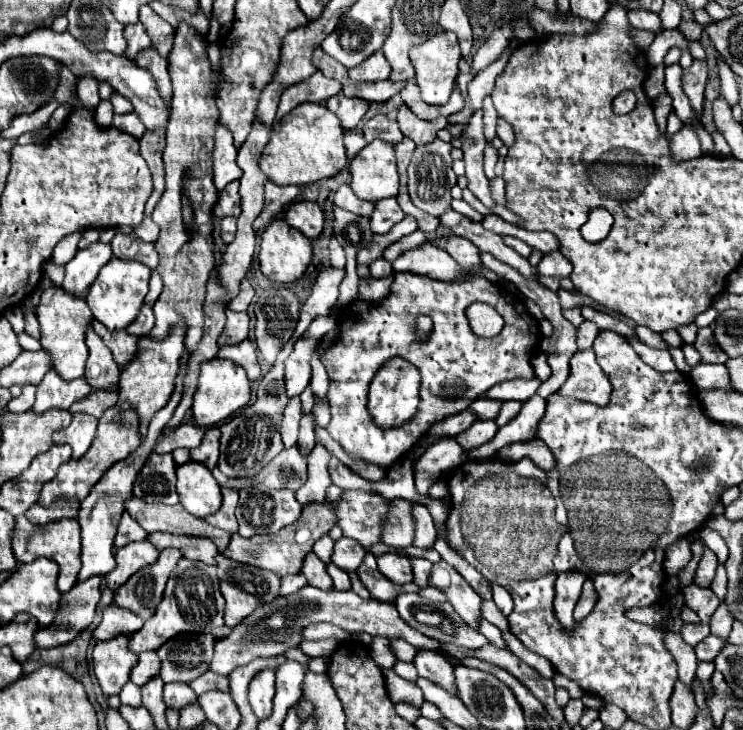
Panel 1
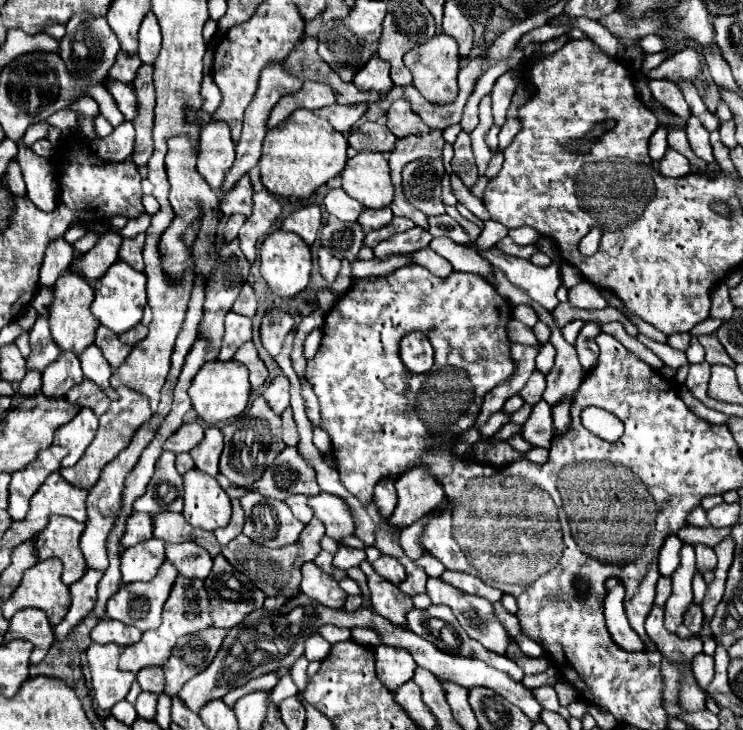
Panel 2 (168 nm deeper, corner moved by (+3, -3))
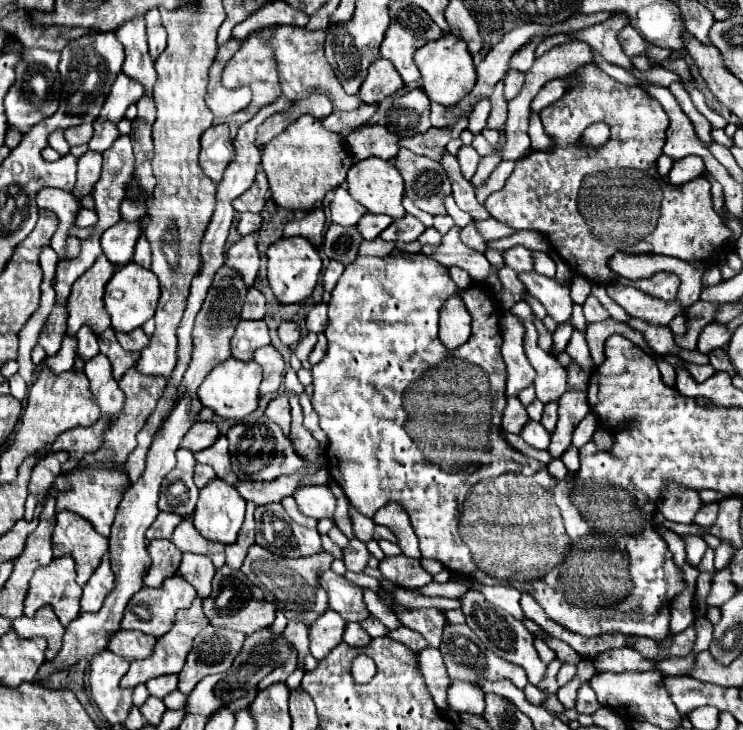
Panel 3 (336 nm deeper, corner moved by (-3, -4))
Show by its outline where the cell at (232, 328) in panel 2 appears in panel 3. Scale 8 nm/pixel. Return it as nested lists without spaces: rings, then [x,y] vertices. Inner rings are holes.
[[[241,319],[233,337],[231,337],[231,351],[233,351],[235,359],[249,361],[259,347],[269,345],[269,343],[271,341],[269,341],[265,321],[245,321],[245,319]]]

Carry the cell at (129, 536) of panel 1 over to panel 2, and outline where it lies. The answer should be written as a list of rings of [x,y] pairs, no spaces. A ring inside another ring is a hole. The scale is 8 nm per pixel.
[[[133,512],[131,518],[127,520],[127,530],[121,540],[123,548],[135,546],[135,544],[149,540],[149,538],[153,538],[153,516],[143,514],[143,512]]]

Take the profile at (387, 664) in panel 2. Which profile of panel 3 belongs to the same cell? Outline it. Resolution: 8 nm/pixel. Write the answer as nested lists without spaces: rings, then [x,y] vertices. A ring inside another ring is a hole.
[[[425,647],[423,651],[419,651],[417,653],[417,667],[427,683],[429,693],[433,695],[435,705],[447,709],[445,691],[449,685],[449,677],[447,677],[447,669],[443,669],[443,657],[441,657],[439,649]]]

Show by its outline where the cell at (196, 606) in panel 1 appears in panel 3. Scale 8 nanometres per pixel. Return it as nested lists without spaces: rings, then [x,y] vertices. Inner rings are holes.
[[[195,597],[195,601],[191,603],[191,607],[177,611],[171,631],[157,639],[157,643],[155,643],[151,655],[145,657],[145,659],[131,661],[129,671],[127,671],[125,677],[121,679],[121,685],[123,685],[123,687],[131,687],[131,689],[133,689],[133,687],[137,687],[139,683],[145,683],[147,679],[153,679],[153,677],[159,677],[159,675],[165,675],[165,673],[179,673],[179,669],[183,667],[183,661],[185,661],[187,653],[191,651],[191,641],[195,639],[195,635],[197,635],[201,629],[205,629],[205,627],[209,625],[209,619],[205,617],[205,613],[203,613],[203,609],[201,609],[201,603],[203,603],[203,599],[201,599],[201,597]]]

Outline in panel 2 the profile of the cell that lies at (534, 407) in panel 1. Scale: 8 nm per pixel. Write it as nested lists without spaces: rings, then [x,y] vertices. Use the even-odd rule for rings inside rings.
[[[545,400],[533,406],[533,412],[529,420],[523,424],[521,434],[533,446],[541,446],[549,450],[549,444],[553,442],[553,418],[551,418],[551,406],[545,404]]]

